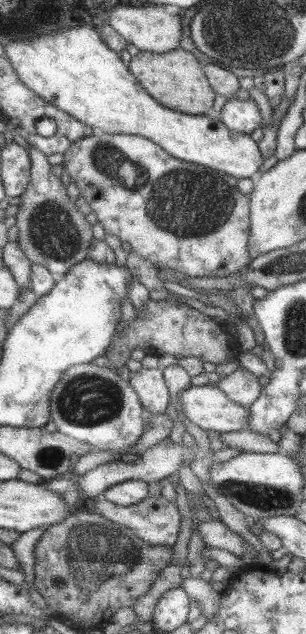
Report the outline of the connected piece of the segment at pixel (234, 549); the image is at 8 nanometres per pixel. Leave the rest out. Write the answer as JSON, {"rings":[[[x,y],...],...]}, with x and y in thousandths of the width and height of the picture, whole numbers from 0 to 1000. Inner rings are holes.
{"rings":[[[719,820],[654,822],[641,836],[654,844],[654,852],[673,861],[742,868],[771,877],[784,877],[801,869],[794,850]]]}

